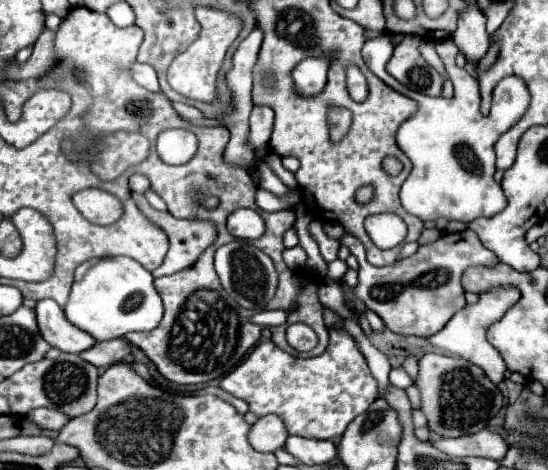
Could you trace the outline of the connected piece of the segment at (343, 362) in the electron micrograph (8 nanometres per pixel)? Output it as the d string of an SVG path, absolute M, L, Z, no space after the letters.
M332 329L326 351L314 359L298 359L272 341L260 341L244 363L220 381L220 387L244 399L256 417L274 413L286 423L290 435L322 441L342 437L348 423L378 399L378 381L344 329Z

